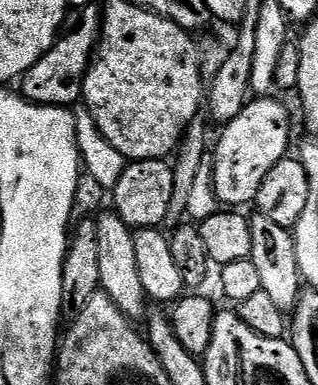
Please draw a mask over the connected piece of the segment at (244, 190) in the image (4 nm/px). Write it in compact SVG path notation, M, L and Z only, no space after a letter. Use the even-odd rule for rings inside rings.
M258 96L247 101L246 106L236 116L236 120L225 123L221 127L222 135L218 138L218 143L213 143L212 159L214 165L215 194L219 203L226 208L246 208L246 206L257 199L260 192L260 184L264 184L264 176L280 164L280 160L287 157L290 146L290 114L286 111L286 106L282 102L277 102L274 96Z

